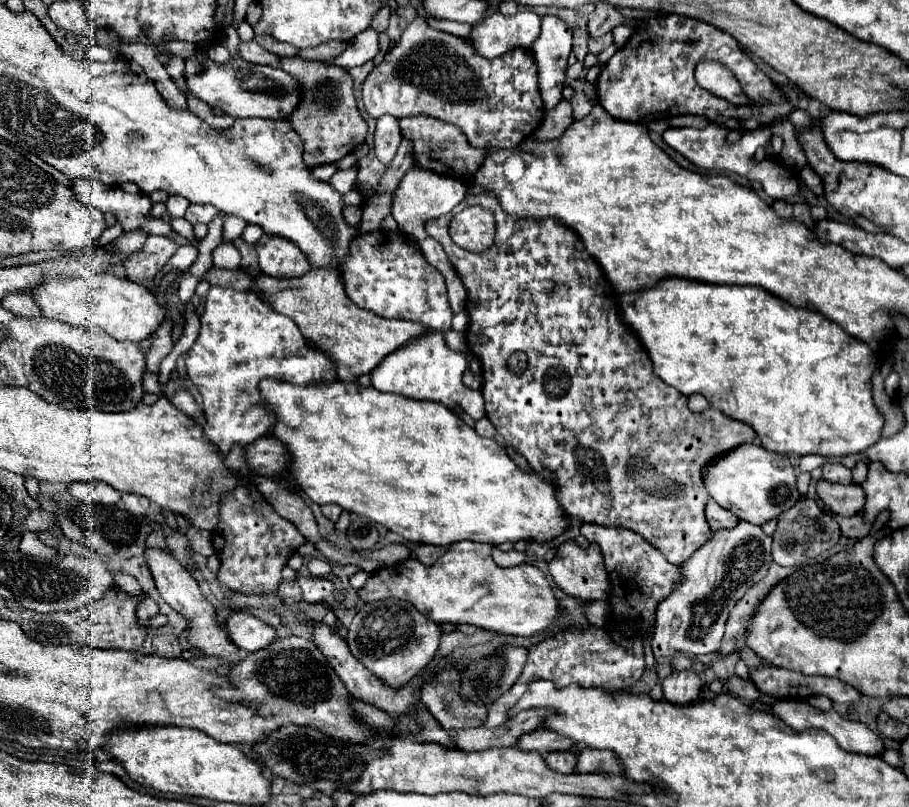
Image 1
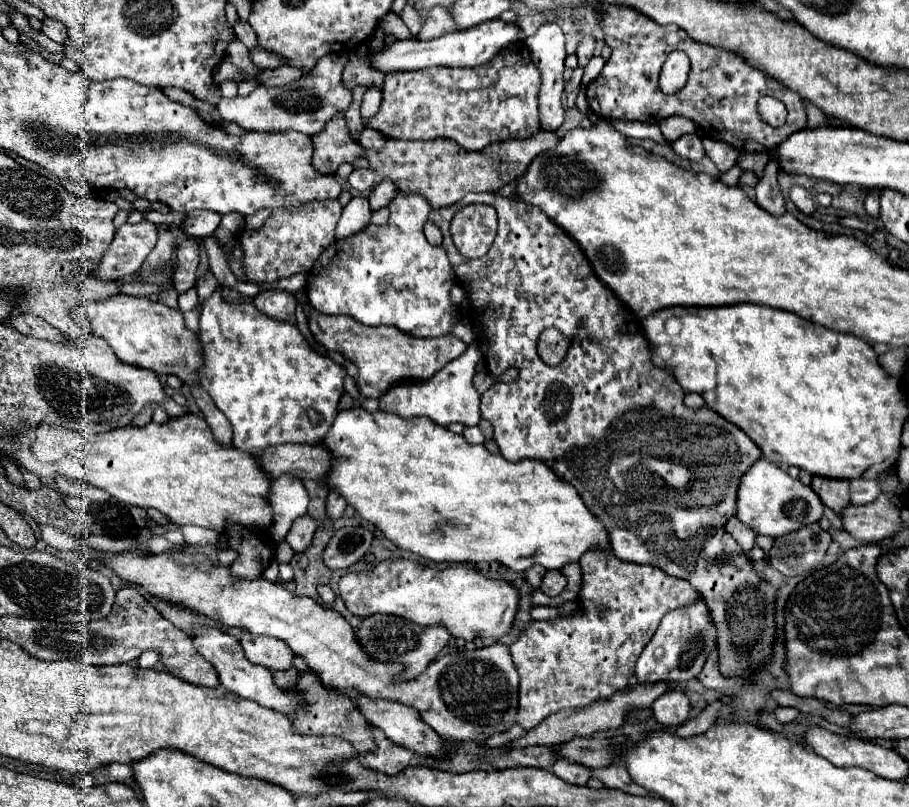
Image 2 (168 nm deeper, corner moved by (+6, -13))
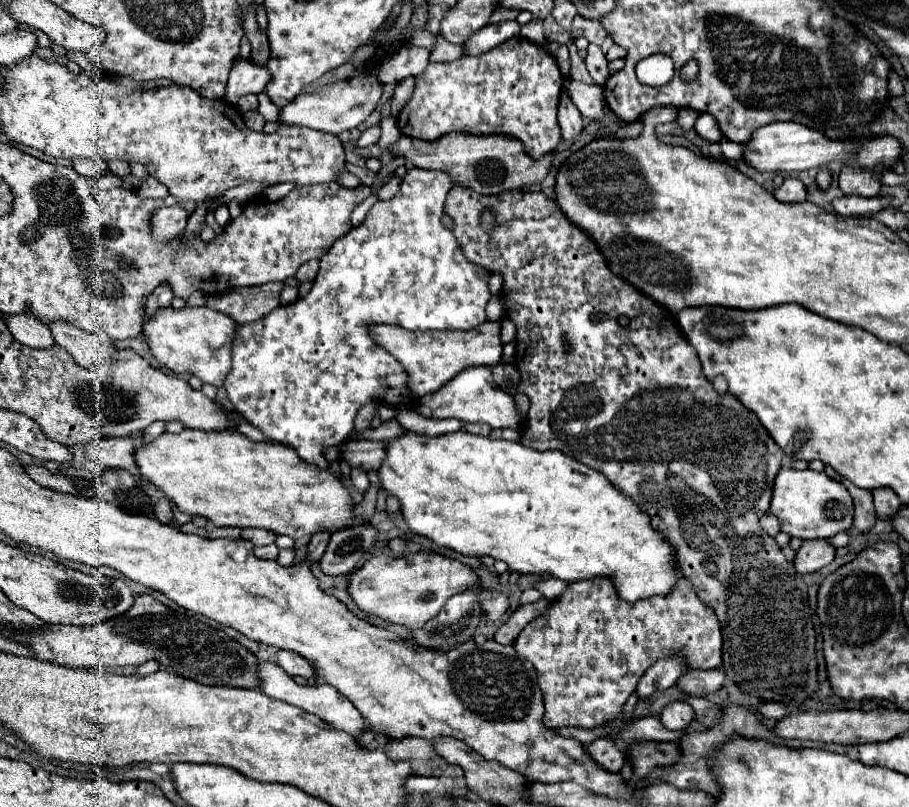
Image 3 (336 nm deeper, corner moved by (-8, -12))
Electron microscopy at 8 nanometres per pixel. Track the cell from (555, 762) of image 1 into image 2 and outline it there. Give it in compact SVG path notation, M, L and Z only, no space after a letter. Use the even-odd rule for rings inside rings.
M558 758L552 768L550 768L552 774L556 774L560 780L568 782L568 784L576 784L576 786L586 786L588 778L590 778L590 768L584 768L580 764L572 764L564 758Z

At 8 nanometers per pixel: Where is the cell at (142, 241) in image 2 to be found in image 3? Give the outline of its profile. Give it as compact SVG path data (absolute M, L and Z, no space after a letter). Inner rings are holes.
M172 205L162 207L152 217L152 237L154 239L172 239L184 233L186 221L188 221L188 209L184 205Z

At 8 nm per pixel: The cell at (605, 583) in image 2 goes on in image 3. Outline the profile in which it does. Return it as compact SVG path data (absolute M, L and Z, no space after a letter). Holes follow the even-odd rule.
M678 577L678 585L670 595L654 595L636 603L620 601L610 579L576 581L564 589L562 597L548 605L544 615L538 615L520 631L518 639L514 641L514 649L526 657L538 673L538 685L544 693L544 725L550 729L592 729L616 719L622 713L626 699L636 691L638 679L654 661L662 657L684 657L688 671L706 671L722 665L720 621L716 613L698 599L692 583L686 577Z

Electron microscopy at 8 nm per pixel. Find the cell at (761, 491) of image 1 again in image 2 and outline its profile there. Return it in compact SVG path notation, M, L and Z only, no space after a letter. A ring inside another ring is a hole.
M758 458L748 468L744 478L740 478L736 492L736 518L744 522L744 526L748 526L752 532L772 538L818 522L822 518L822 508L824 504L810 486L804 486L800 480L790 478L780 466L768 462L766 458Z

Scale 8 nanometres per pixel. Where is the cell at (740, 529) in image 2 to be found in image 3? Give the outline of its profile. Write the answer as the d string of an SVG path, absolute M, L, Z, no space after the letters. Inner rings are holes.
M770 513L770 515L764 515L760 523L762 523L762 529L764 529L770 537L776 537L776 535L780 533L780 521L778 521L778 517L774 517L772 513Z

